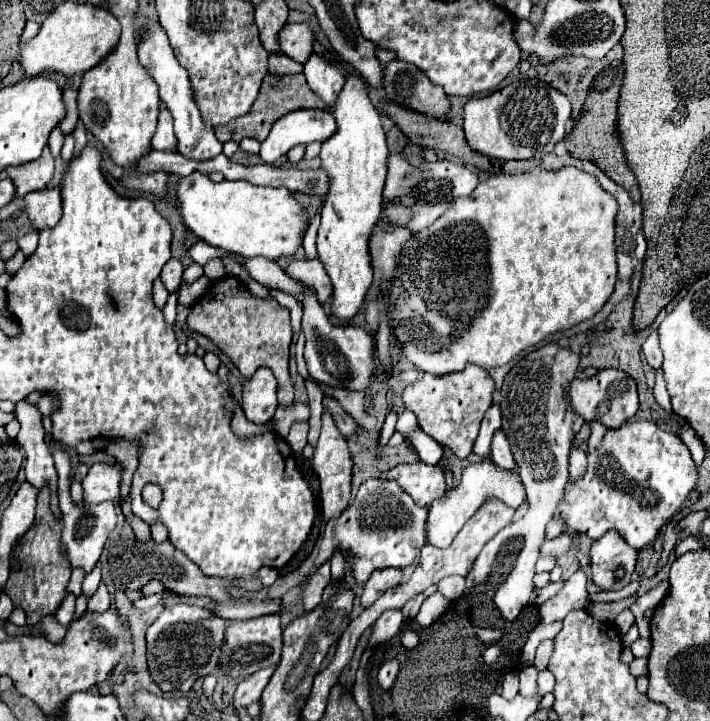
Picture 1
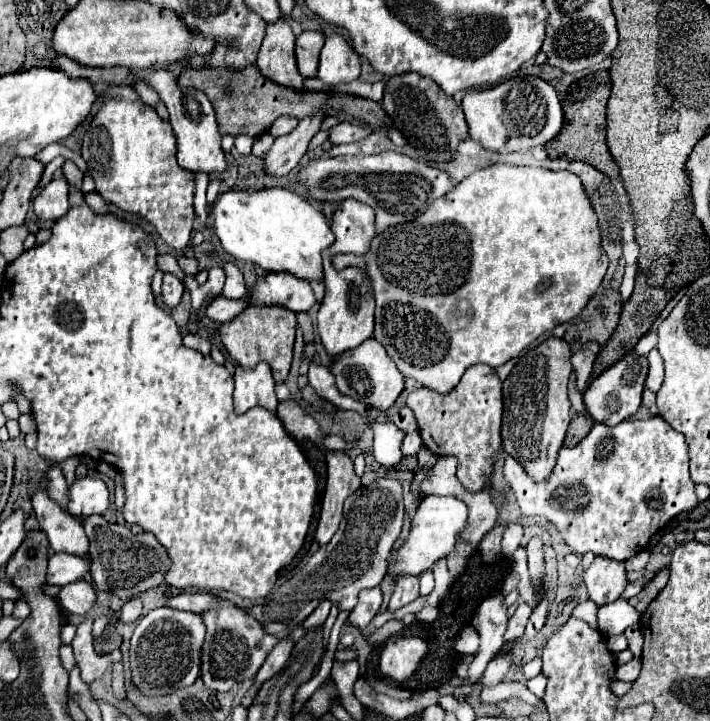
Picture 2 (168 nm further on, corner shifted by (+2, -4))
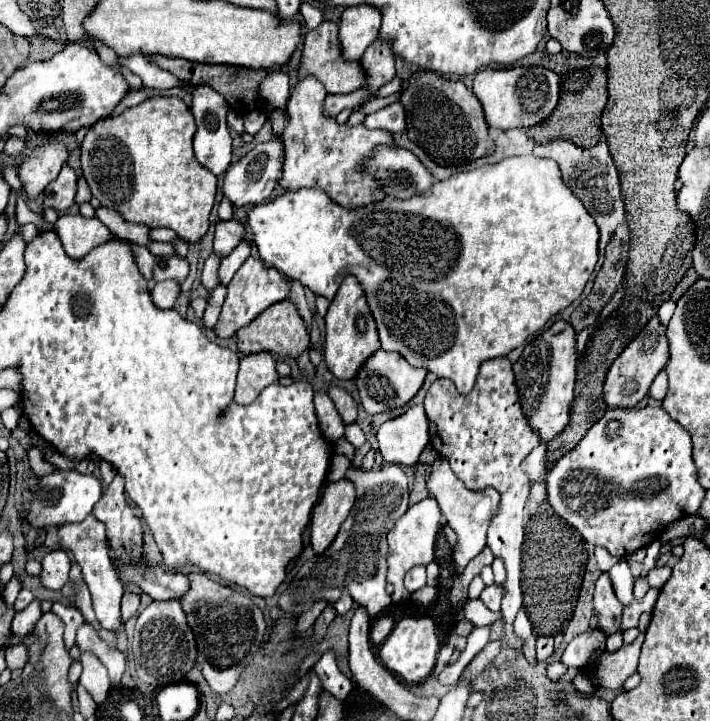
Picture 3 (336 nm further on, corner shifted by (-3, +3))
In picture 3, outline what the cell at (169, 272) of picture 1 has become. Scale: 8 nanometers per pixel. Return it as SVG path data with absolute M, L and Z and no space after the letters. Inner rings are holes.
M162 281L162 283L156 283L156 287L150 291L150 295L152 295L152 301L156 307L172 309L180 295L180 287L174 281Z

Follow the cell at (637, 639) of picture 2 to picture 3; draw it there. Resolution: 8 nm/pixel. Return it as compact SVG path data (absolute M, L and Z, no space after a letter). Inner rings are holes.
M640 633L630 645L622 645L616 653L604 651L604 655L590 665L590 671L598 677L600 687L618 691L624 685L624 681L638 669L642 641L644 635Z

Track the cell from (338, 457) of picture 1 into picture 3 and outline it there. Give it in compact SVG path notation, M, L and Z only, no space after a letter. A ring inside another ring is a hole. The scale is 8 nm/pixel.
M332 481L326 485L320 503L312 511L310 521L310 543L316 555L324 553L330 547L338 535L340 525L350 513L354 499L356 491L350 481Z

